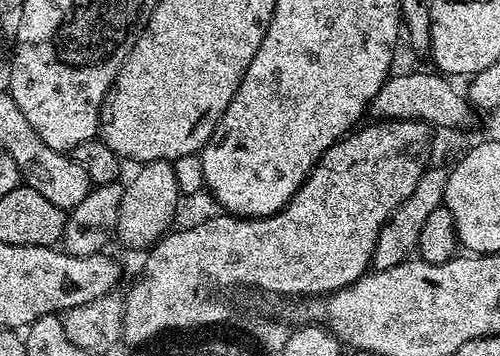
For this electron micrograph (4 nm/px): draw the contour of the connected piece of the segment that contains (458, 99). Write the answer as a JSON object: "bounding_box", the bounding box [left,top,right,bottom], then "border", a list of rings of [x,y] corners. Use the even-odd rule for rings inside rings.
{"bounding_box":[369,69,473,129],"border":[[[416,69],[404,75],[392,74],[377,89],[369,108],[372,120],[386,121],[389,119],[413,119],[424,122],[428,126],[443,129],[465,127],[471,121],[473,107],[464,94],[455,92],[452,83],[445,75],[432,71]]]}

